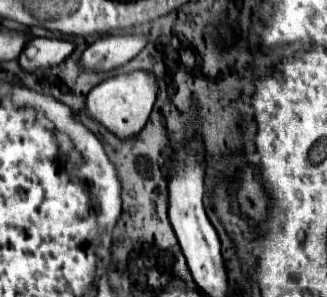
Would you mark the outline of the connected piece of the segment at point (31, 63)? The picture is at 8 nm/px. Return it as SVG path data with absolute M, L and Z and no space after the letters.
M31 39L19 55L23 71L35 71L39 67L55 67L73 51L73 43L59 39Z

